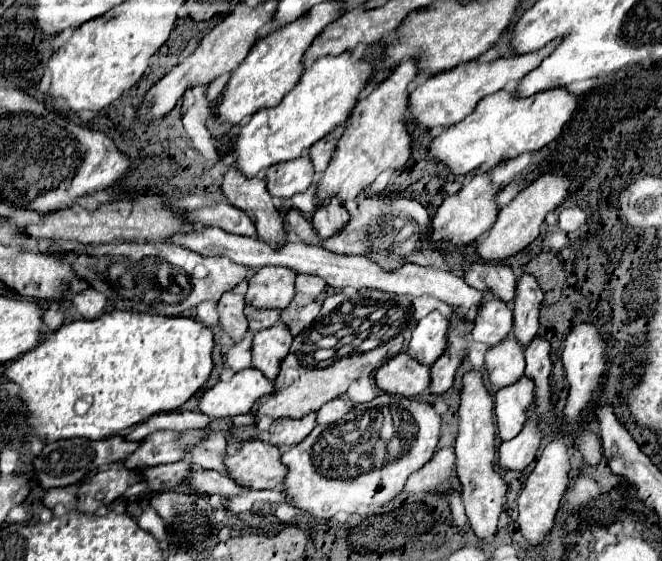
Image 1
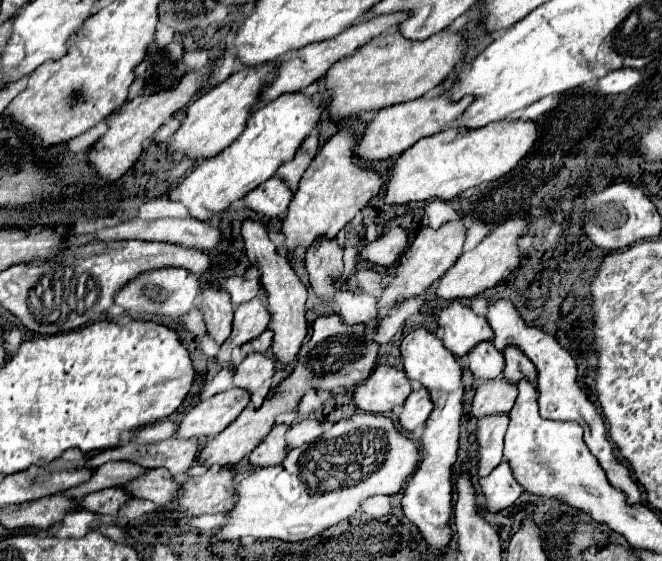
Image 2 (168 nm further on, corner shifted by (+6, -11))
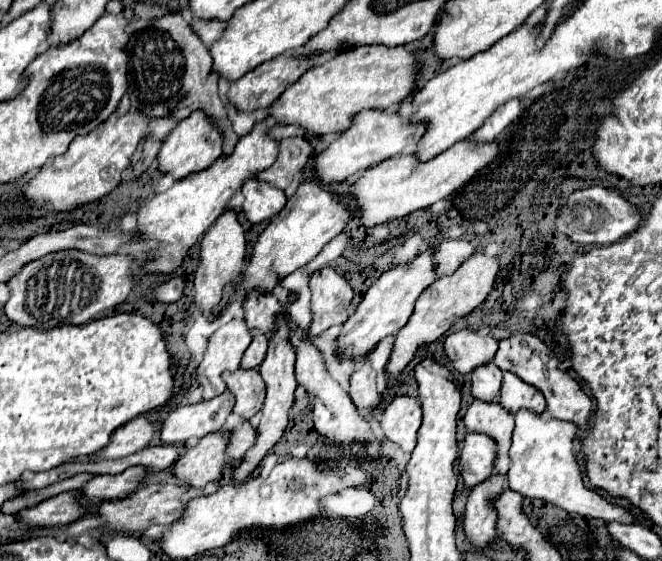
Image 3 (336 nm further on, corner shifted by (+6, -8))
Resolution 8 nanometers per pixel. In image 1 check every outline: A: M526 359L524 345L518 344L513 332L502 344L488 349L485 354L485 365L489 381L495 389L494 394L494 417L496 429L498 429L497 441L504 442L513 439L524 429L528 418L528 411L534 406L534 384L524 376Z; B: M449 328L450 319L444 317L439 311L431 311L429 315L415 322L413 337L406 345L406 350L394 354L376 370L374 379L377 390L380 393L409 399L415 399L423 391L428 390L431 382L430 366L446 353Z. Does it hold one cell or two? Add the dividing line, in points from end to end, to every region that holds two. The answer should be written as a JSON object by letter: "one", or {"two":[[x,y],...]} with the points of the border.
{"A":{"two":[[523,375],[519,380],[495,392]]},"B":{"two":[[406,349],[409,355],[420,363],[429,366]]}}

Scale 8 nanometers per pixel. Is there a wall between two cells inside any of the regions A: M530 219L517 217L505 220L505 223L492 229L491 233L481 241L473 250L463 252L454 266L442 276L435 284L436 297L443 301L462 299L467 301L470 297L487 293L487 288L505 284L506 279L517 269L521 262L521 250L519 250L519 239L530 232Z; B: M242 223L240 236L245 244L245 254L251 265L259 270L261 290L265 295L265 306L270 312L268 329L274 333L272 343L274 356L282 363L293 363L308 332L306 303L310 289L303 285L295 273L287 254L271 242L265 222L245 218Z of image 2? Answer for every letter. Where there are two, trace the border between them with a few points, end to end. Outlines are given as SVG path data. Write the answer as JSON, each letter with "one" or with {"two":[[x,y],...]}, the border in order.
{"A":"one","B":"one"}

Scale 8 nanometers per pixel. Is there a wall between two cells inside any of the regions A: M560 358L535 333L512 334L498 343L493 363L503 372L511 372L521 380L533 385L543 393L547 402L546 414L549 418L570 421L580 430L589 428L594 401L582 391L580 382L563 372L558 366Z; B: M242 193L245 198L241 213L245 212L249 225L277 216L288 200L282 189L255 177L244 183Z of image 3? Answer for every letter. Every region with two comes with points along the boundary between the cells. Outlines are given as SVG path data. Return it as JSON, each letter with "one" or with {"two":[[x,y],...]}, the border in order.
{"A":"one","B":"one"}

